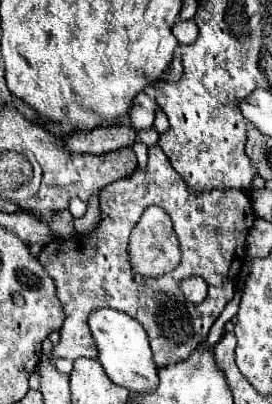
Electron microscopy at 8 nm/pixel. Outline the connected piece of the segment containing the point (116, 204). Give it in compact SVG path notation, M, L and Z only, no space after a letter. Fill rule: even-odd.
M158 145L150 147L146 173L136 171L130 177L110 183L100 193L100 223L90 235L74 235L68 241L54 239L42 247L38 261L54 281L56 295L66 315L60 329L60 343L54 345L50 359L96 359L88 315L102 307L122 311L144 327L156 369L186 361L188 355L206 341L210 327L234 297L238 275L246 261L246 237L256 215L252 201L244 191L194 191L180 175L170 179L170 171L174 171L174 167L164 151ZM148 205L166 209L182 245L180 265L160 279L144 279L128 271L128 237ZM192 275L198 275L208 283L208 297L200 305L186 305L178 287L182 279Z

